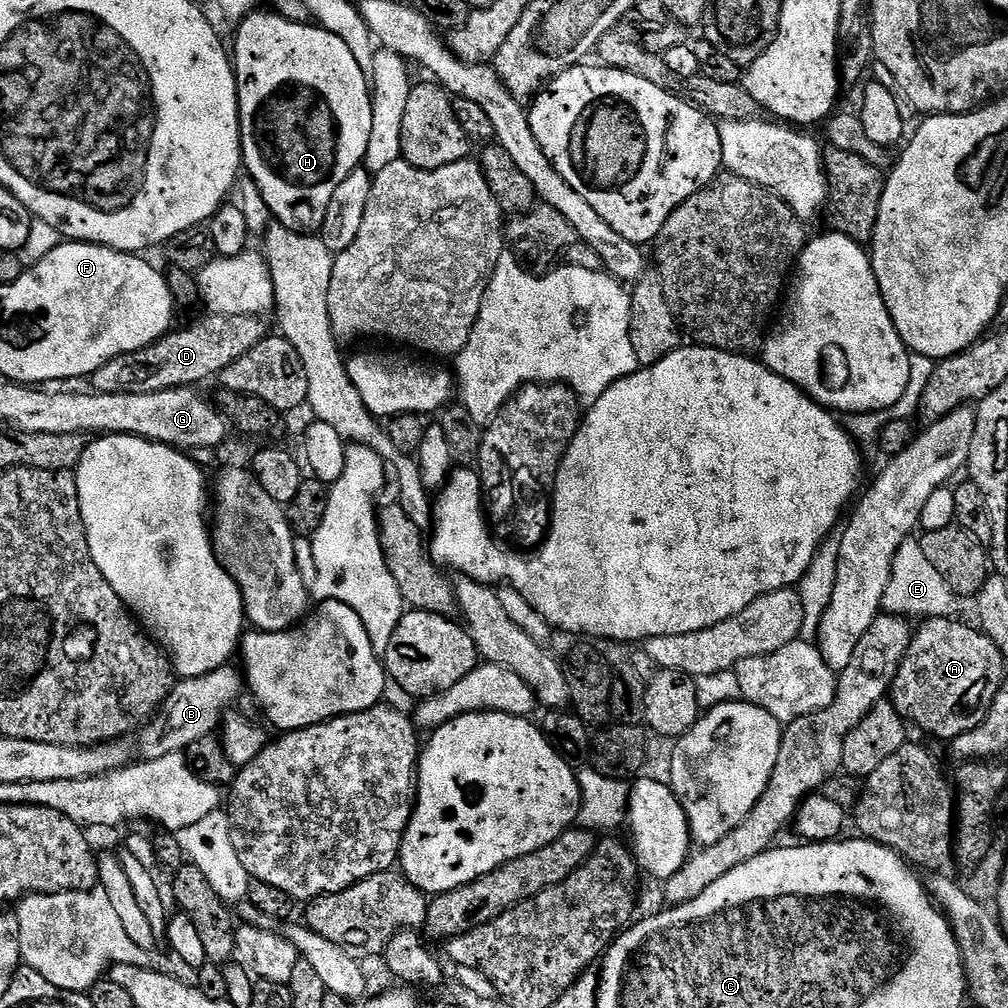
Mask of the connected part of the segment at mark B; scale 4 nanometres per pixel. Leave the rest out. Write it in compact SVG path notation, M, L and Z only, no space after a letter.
M225 666L214 670L205 676L189 676L173 683L172 693L164 699L159 712L135 733L137 757L140 760L153 760L154 758L166 758L166 754L184 752L192 743L198 742L200 738L213 735L221 727L226 713L233 707L232 704L242 692L242 672L239 667Z

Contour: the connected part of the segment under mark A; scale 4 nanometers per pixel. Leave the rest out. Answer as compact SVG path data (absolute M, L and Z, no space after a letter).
M938 616L923 621L920 629L916 628L908 652L893 678L890 691L891 703L905 721L917 724L924 732L944 742L950 742L978 726L986 718L994 698L998 694L1001 682L1006 679L1004 665L1006 659L998 646L979 627L971 628L957 618Z

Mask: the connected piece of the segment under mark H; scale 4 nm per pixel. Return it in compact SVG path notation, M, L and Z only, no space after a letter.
M257 10L249 13L247 17L238 25L235 29L236 32L236 52L234 48L234 71L236 74L236 96L240 100L240 151L242 153L242 164L246 169L247 175L252 176L254 182L257 183L258 190L261 191L262 198L265 199L266 206L269 207L271 215L275 217L277 221L280 221L286 227L292 231L316 234L321 231L321 224L324 218L324 212L330 205L330 200L334 195L334 190L338 186L342 185L342 182L346 181L346 178L356 168L361 167L364 163L364 156L367 154L367 143L370 142L371 132L371 108L372 108L372 94L370 91L370 81L363 76L363 70L359 66L358 61L354 58L354 54L350 52L350 47L346 46L346 42L340 37L336 37L335 34L327 32L324 28L319 26L313 26L311 23L295 24L294 21L288 21L286 18L279 16L272 10Z

